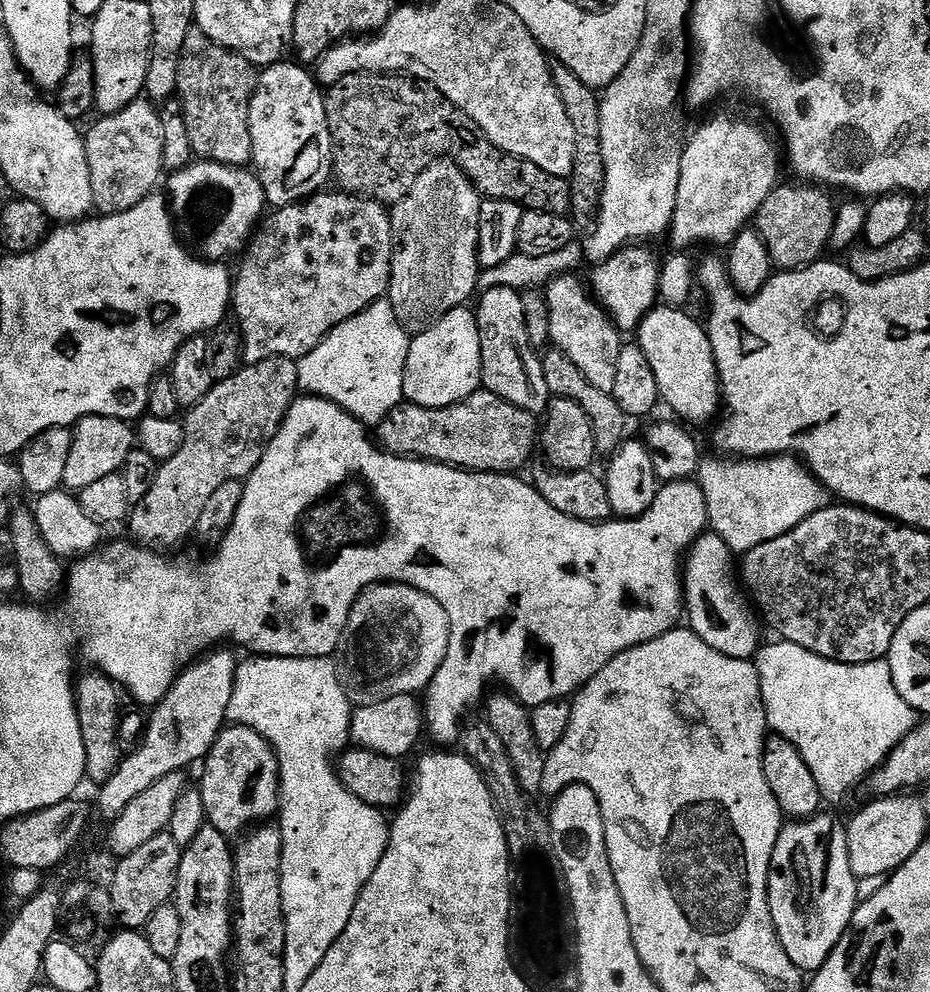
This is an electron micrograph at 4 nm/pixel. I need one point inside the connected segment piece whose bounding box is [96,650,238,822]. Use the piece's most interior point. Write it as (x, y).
(183, 727)

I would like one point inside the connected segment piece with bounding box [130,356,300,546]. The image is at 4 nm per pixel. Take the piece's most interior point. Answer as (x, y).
(225, 436)

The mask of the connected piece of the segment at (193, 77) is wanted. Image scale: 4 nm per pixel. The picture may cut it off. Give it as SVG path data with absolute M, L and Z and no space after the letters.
M198 27L188 31L186 46L180 51L176 96L184 112L193 157L214 165L251 165L250 102L257 79L257 65L242 58L239 52L218 46Z

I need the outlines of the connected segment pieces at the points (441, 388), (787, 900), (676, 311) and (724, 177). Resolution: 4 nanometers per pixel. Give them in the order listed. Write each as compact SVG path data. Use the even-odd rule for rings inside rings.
M471 307L452 308L434 326L411 337L402 390L404 400L423 408L445 408L481 391L482 346L476 313Z
M821 810L806 820L785 823L768 867L768 905L782 950L801 973L817 972L846 934L858 903L856 887L843 819Z
M680 306L653 308L640 323L638 343L654 370L654 378L658 378L661 401L665 405L668 403L681 416L677 416L681 421L689 425L704 424L707 420L715 421L721 411L720 376L716 373L716 359L707 327L684 311Z
M716 116L713 120L708 120L692 137L687 137L686 143L683 145L683 152L680 155L680 177L678 178L678 198L674 206L674 214L670 221L672 227L672 240L677 244L677 249L688 250L691 244L724 244L731 245L732 241L745 231L753 223L756 212L762 206L762 202L766 202L766 198L778 186L780 176L780 164L782 168L782 156L776 153L776 144L755 124L752 120L739 120L736 116Z

